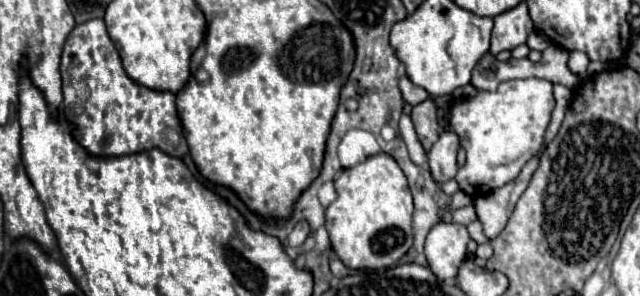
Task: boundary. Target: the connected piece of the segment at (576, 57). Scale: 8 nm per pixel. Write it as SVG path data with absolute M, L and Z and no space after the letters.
M570 52L570 60L568 60L568 66L572 68L572 72L580 74L580 76L586 76L586 66L588 66L588 56L584 52Z

